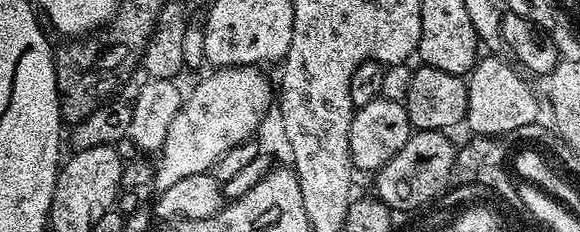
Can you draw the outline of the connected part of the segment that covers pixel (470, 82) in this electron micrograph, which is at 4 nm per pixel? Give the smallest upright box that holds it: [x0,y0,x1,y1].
[464,53,539,137]

